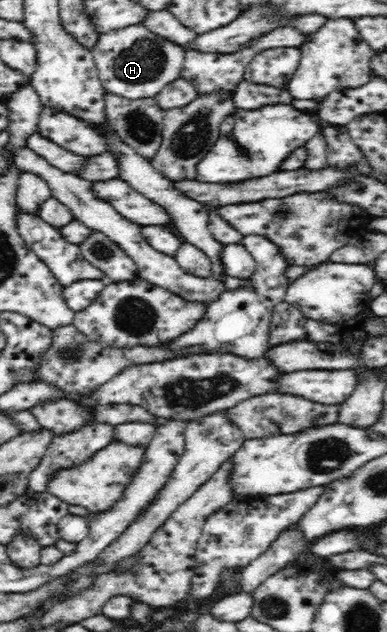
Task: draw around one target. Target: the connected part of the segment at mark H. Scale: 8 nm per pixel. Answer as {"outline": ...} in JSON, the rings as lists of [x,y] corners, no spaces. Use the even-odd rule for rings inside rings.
{"outline":[[[130,24],[99,35],[92,48],[94,62],[105,92],[125,99],[154,98],[185,69],[186,49],[151,31],[146,24]]]}

